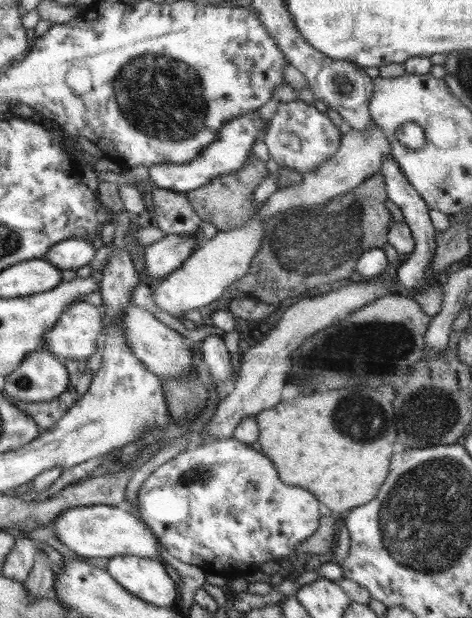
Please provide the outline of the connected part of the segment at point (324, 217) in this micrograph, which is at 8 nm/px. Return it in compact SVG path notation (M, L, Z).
M376 173L351 191L325 203L301 209L293 208L271 216L265 220L260 248L256 251L246 274L235 282L234 287L242 294L253 296L266 304L279 304L285 298L301 296L306 292L323 295L338 289L346 281L366 283L368 279L355 272L355 264L363 252L368 252L372 248L382 248L388 243L387 234L393 219L384 205L386 200L388 195L385 191L384 175Z

